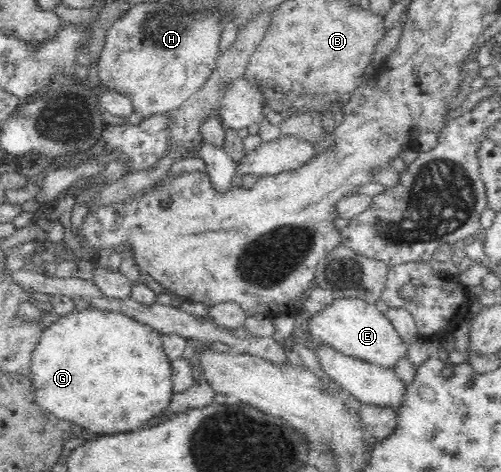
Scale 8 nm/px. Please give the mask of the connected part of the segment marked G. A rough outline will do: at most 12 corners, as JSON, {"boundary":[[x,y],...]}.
{"boundary":[[61,315],[32,350],[36,403],[93,436],[153,423],[173,391],[161,333]]}

